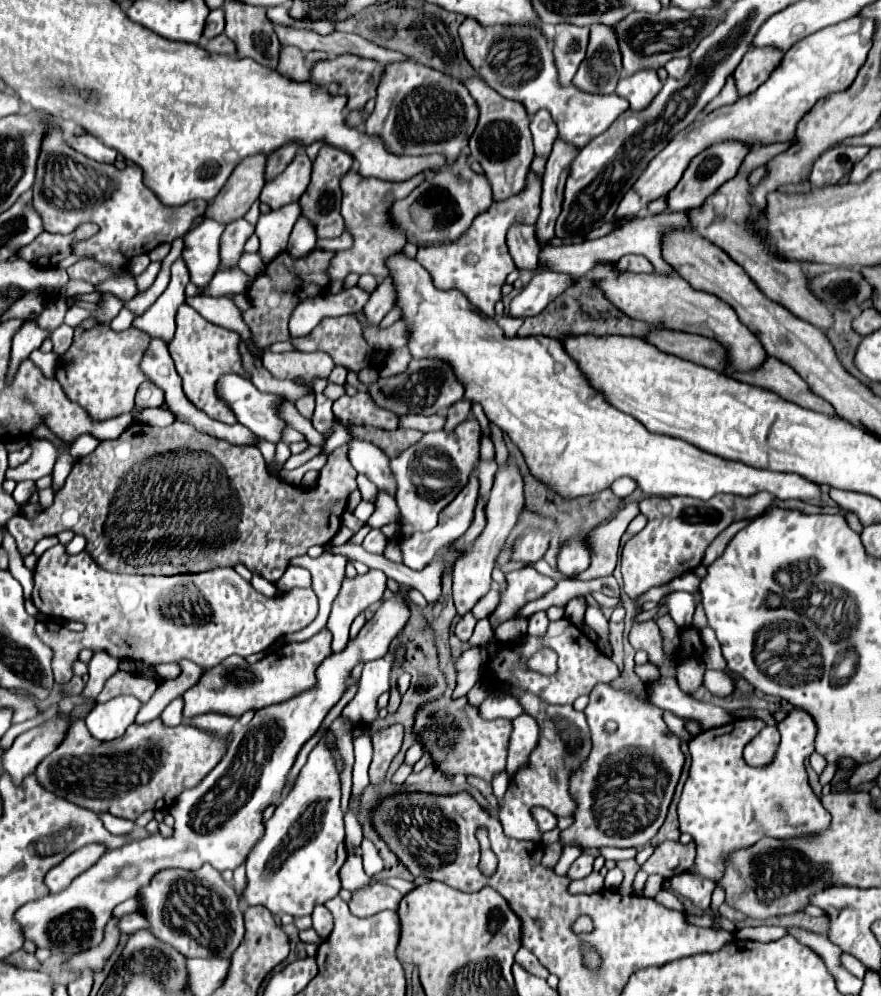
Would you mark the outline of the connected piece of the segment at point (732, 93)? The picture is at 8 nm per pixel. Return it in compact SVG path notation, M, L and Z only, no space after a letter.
M729 76L729 80L725 82L723 92L721 92L717 98L713 98L713 100L707 104L707 108L703 108L703 114L709 114L709 112L713 112L713 110L719 108L719 106L723 106L723 104L733 104L733 102L737 102L737 100L739 100L739 94L737 94L737 86L735 86L735 78Z

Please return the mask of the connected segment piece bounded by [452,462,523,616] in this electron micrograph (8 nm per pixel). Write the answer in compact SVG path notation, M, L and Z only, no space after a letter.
M509 462L507 466L501 466L499 472L495 474L495 484L493 484L489 500L485 504L485 514L487 514L485 530L481 532L481 536L477 536L477 540L471 544L471 548L459 556L459 560L455 562L455 568L453 568L452 597L459 616L463 616L465 612L471 612L471 608L489 592L491 570L495 568L497 556L499 556L511 528L515 526L521 510L523 510L523 478L521 478L517 466L513 462Z

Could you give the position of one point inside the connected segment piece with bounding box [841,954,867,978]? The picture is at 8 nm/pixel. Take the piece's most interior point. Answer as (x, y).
(851, 963)

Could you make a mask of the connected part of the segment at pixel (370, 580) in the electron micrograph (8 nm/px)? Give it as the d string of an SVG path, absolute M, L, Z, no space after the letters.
M371 570L365 576L345 578L337 598L333 600L333 610L327 628L333 634L333 652L343 652L349 642L351 622L373 602L383 598L387 576L381 570Z

